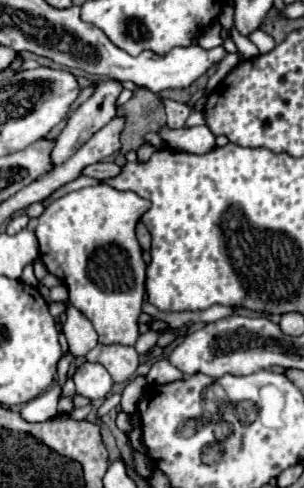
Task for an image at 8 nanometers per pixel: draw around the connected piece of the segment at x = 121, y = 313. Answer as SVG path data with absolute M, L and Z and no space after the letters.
M106 183L72 191L52 201L46 211L38 217L36 237L40 241L40 259L46 269L56 275L70 293L70 303L90 319L102 345L134 345L138 339L138 317L144 301L144 275L146 263L142 249L134 235L134 225L150 203L132 191L116 191Z

